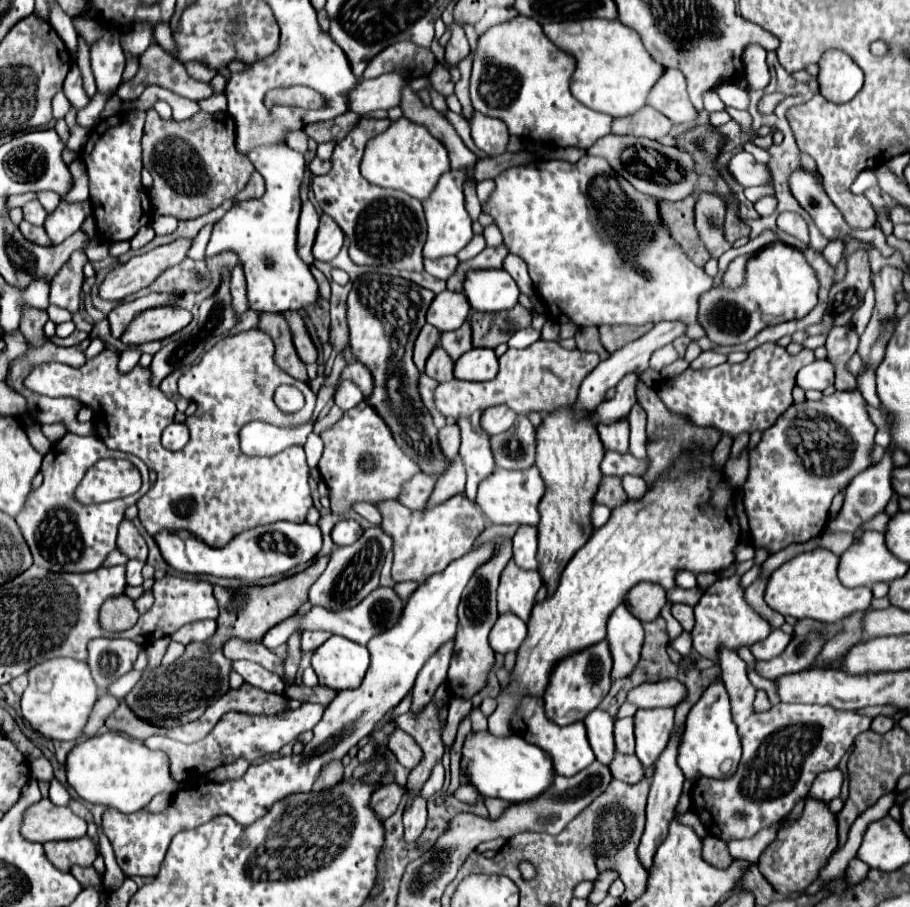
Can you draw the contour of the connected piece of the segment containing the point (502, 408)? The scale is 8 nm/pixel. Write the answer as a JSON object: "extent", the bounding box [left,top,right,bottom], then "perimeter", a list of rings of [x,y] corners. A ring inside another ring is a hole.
{"extent":[482,405,516,435],"perimeter":[[[498,405],[498,407],[490,407],[482,413],[482,429],[488,435],[498,435],[504,433],[512,427],[512,423],[516,421],[516,413],[508,407],[508,405]]]}

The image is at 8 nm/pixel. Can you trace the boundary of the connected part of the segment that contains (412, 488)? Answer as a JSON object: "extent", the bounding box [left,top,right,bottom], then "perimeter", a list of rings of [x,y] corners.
{"extent":[398,473,438,509],"perimeter":[[[418,473],[408,485],[404,485],[404,495],[398,497],[402,505],[408,505],[410,509],[426,509],[426,503],[438,483],[436,475],[428,473]]]}

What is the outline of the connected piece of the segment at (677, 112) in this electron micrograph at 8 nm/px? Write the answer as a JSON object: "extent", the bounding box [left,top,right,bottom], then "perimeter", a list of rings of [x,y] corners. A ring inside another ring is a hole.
{"extent":[648,69,698,123],"perimeter":[[[666,69],[652,95],[648,95],[648,105],[664,113],[672,123],[694,123],[698,119],[698,111],[686,93],[686,79],[678,69]]]}

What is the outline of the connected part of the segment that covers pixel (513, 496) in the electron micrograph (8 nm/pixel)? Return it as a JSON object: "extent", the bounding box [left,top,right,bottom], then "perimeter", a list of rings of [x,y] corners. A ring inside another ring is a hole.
{"extent":[478,467,544,525],"perimeter":[[[536,467],[532,469],[524,469],[524,473],[508,473],[506,469],[496,469],[496,473],[492,477],[488,477],[488,481],[482,481],[478,487],[478,505],[484,511],[484,515],[496,523],[496,525],[538,525],[540,521],[540,513],[538,513],[538,501],[544,495],[544,483],[542,477],[538,473]]]}

